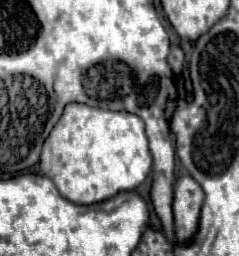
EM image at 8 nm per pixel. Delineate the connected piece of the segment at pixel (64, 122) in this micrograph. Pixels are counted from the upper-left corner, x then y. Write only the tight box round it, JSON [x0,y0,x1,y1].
[39,104,151,206]

